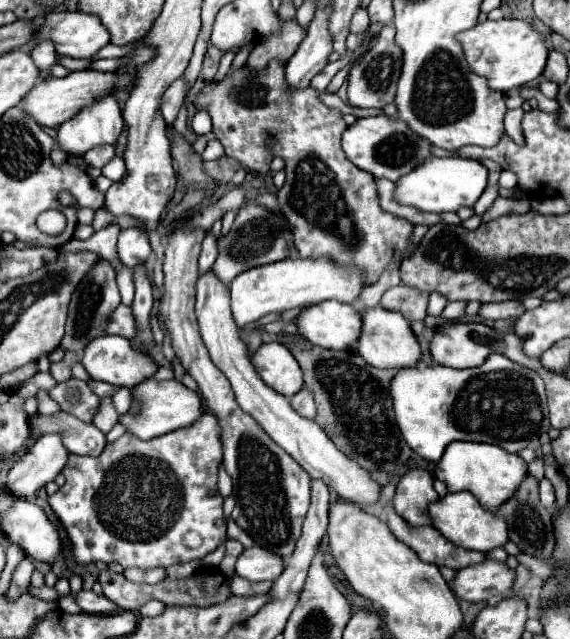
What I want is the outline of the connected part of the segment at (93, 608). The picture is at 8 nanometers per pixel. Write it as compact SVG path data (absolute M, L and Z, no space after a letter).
M82 589L76 595L76 603L82 607L84 613L90 613L90 615L112 615L118 611L116 603L108 601L108 597L96 595L94 591L86 591L86 589Z

